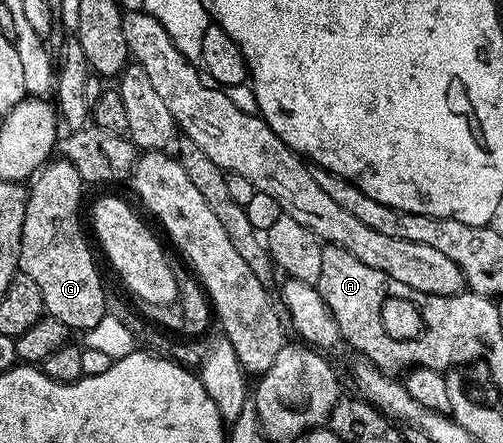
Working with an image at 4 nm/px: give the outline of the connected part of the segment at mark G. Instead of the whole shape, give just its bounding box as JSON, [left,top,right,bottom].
[18,158,108,330]

